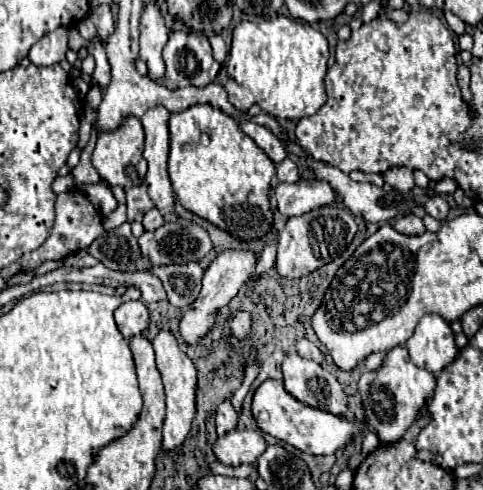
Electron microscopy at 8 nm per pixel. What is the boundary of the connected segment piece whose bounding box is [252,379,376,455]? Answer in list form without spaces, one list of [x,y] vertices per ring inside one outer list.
[[[272,379],[264,381],[260,385],[260,389],[254,393],[252,413],[254,413],[254,419],[258,421],[258,427],[264,433],[268,433],[268,435],[272,435],[272,437],[276,437],[276,439],[280,439],[284,443],[290,443],[292,447],[296,447],[296,449],[300,449],[300,451],[304,451],[308,455],[334,455],[338,449],[344,449],[348,443],[362,439],[366,431],[376,433],[376,431],[372,431],[372,425],[368,423],[366,417],[358,419],[358,417],[346,417],[346,415],[332,415],[330,411],[320,411],[318,407],[308,407],[308,405],[300,403],[296,397],[292,397],[284,389],[284,385],[280,381],[272,381]]]

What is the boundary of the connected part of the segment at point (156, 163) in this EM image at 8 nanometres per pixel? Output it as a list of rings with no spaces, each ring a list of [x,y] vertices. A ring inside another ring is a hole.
[[[152,107],[142,115],[142,127],[146,133],[144,157],[148,161],[146,185],[154,205],[160,209],[166,221],[176,221],[174,213],[174,191],[168,179],[168,117],[170,111],[166,107]]]

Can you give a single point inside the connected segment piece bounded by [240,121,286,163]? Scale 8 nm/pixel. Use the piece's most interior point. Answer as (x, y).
(263, 137)

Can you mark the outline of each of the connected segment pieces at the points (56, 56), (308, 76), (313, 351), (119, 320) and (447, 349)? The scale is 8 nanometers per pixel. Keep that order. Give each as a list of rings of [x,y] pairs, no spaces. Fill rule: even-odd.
[[[58,27],[44,35],[28,53],[34,65],[54,65],[60,63],[68,51],[68,31],[70,27]]]
[[[276,17],[243,20],[234,27],[228,83],[224,88],[237,109],[247,111],[257,104],[278,121],[314,115],[324,103],[324,75],[330,51],[326,37],[304,21]]]
[[[298,339],[296,341],[296,351],[306,357],[306,359],[314,359],[316,363],[324,363],[324,355],[320,351],[320,347],[308,339]]]
[[[124,301],[114,311],[114,321],[120,333],[130,339],[136,333],[142,333],[148,327],[148,309],[142,301]]]
[[[436,313],[424,315],[420,319],[414,335],[406,341],[406,347],[410,359],[430,373],[442,371],[458,355],[454,333],[448,321]]]

